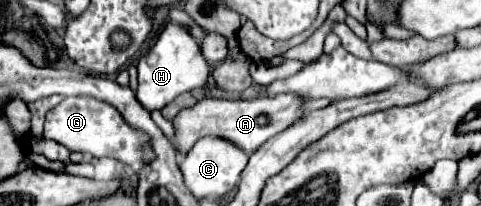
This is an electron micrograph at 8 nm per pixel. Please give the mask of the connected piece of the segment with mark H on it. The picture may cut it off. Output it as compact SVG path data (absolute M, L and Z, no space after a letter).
M168 22L160 32L152 50L140 58L138 62L138 92L136 98L146 110L162 110L176 96L190 92L194 88L202 88L208 82L208 74L212 66L206 62L200 50L200 42L190 34L190 28Z

